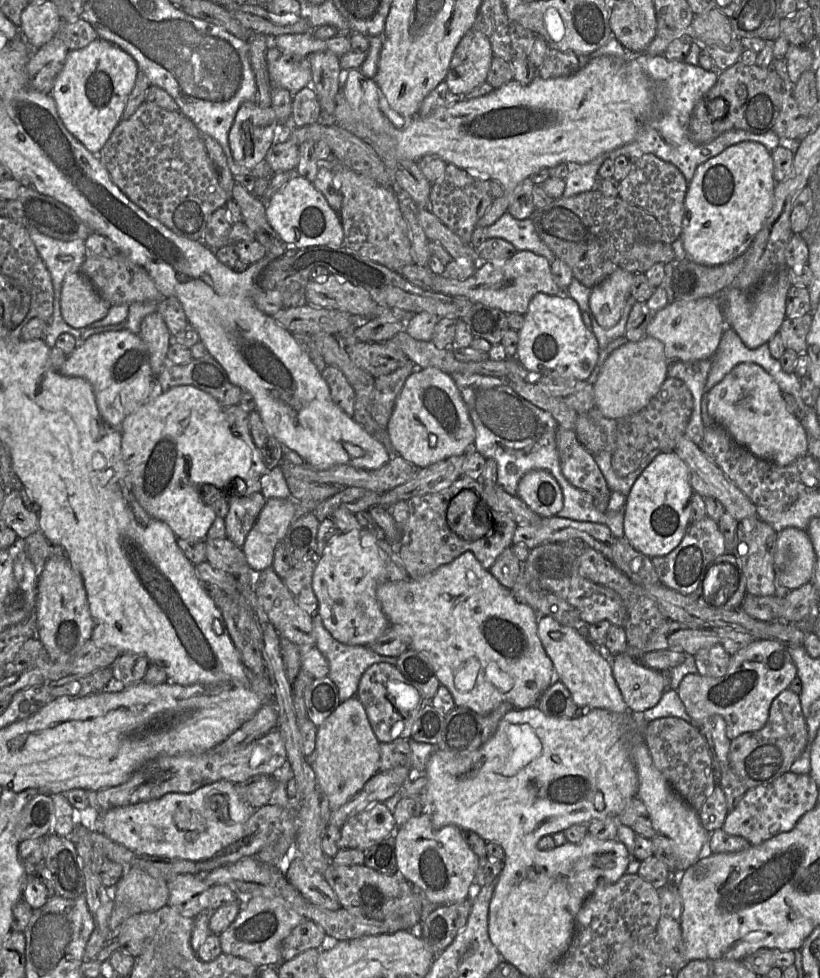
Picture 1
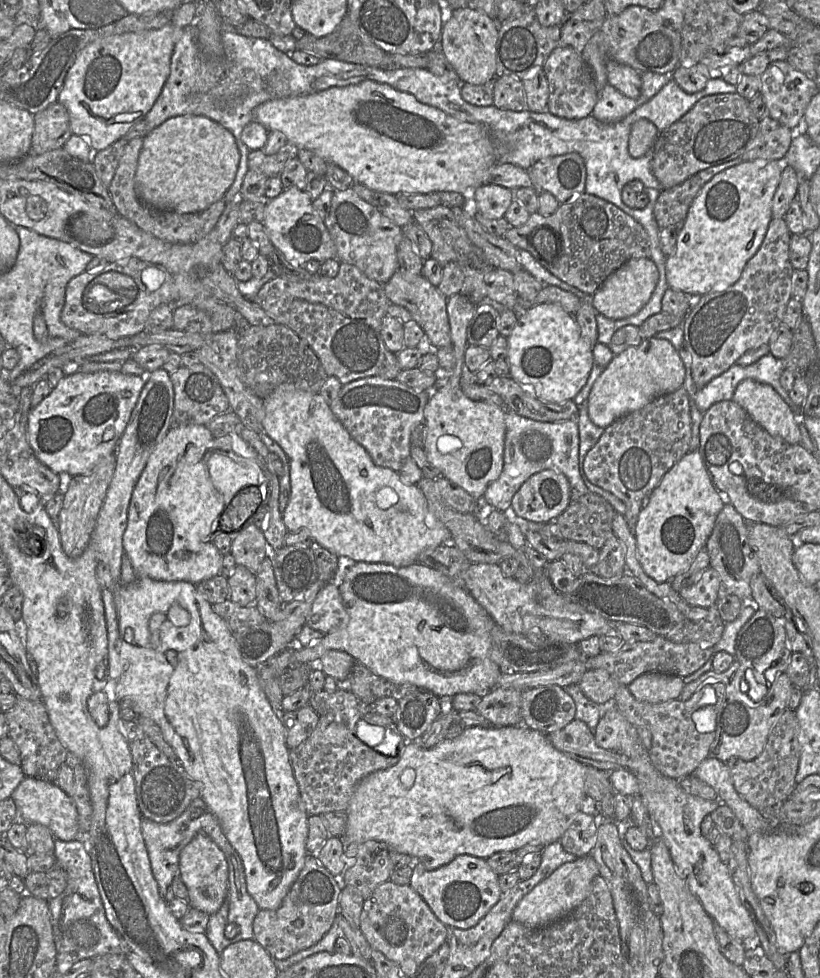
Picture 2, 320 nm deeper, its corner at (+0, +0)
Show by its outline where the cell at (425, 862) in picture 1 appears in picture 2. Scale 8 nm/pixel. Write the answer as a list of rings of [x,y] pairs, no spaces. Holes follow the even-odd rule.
[[[458,855],[448,864],[428,871],[420,862],[413,868],[410,886],[423,898],[434,915],[447,928],[469,929],[499,901],[502,891],[499,876],[486,859],[471,855]]]

